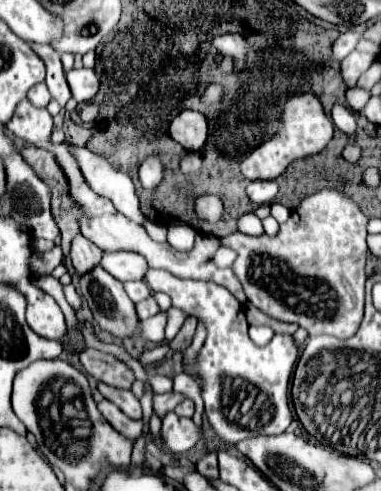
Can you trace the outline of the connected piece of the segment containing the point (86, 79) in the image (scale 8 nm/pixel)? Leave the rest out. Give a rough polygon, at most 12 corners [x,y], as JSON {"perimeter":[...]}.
{"perimeter":[[71,69],[67,83],[77,103],[89,103],[99,91],[93,69]]}

